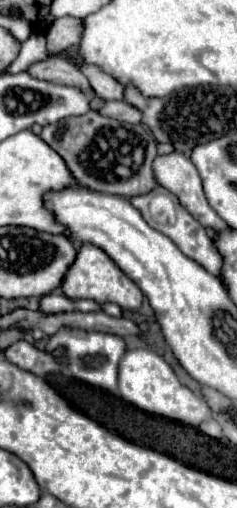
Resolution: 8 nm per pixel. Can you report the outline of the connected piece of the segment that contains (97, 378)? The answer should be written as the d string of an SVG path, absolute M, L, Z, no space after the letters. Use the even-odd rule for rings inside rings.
M63 328L57 334L53 334L47 342L47 350L53 350L57 346L65 346L69 352L69 364L65 370L69 370L75 378L109 390L117 392L117 380L119 380L119 362L123 354L127 352L127 344L121 336L115 334L105 334L105 332L87 332L81 328Z

